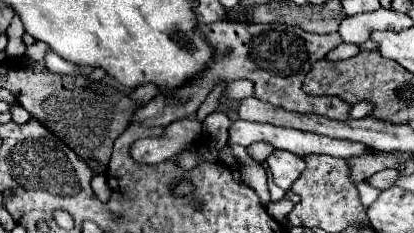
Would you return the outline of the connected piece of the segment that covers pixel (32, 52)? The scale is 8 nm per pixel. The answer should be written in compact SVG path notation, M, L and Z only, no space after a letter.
M35 42L35 44L31 44L31 46L27 46L27 50L25 50L25 56L27 58L31 58L31 60L43 60L43 56L45 56L45 52L49 50L49 46L47 44L43 44L43 42Z

